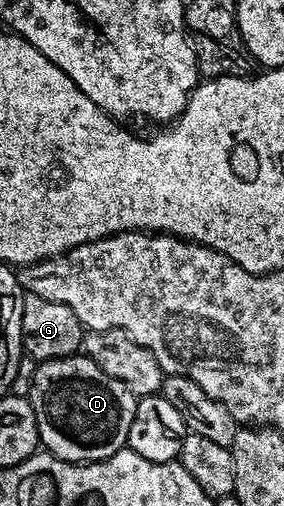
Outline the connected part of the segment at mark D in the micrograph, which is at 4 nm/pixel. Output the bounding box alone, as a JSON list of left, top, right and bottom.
[29,354,137,464]

